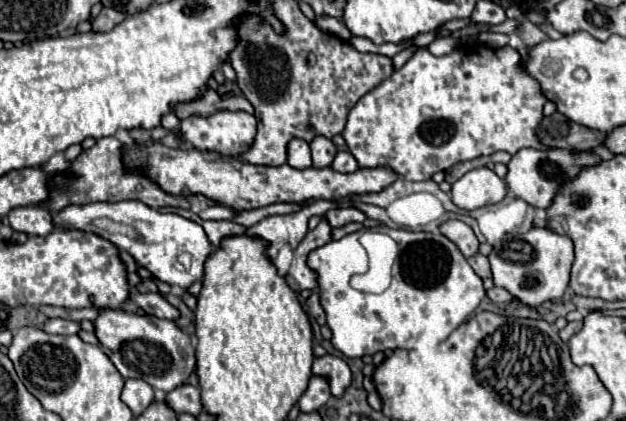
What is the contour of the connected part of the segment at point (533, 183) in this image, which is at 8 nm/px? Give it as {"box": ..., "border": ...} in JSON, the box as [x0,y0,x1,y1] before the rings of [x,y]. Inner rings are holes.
{"box":[505,148,601,208],"border":[[[523,148],[517,154],[513,154],[511,160],[507,162],[505,184],[517,198],[525,200],[527,204],[531,204],[535,208],[547,208],[551,204],[557,188],[561,186],[561,182],[575,178],[581,168],[593,166],[599,160],[601,160],[599,156],[587,154],[587,152],[581,152],[581,154],[573,156],[569,150],[549,150],[549,152],[545,152],[545,150]]]}

